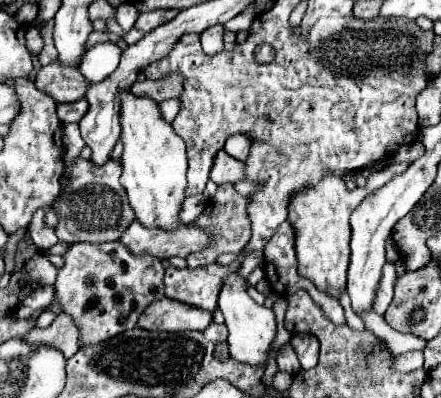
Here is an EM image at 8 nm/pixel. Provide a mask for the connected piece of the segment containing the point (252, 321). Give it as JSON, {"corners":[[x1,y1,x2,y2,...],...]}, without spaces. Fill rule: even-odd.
{"corners":[[238,272,230,274,226,278,226,284,222,286,220,298,218,298,218,308,222,310,228,326,228,344,230,344,230,356,242,364,252,364,264,368,272,356,272,342,276,336,276,318,274,312,266,306,256,304,248,292,246,292,246,282,238,276]]}

